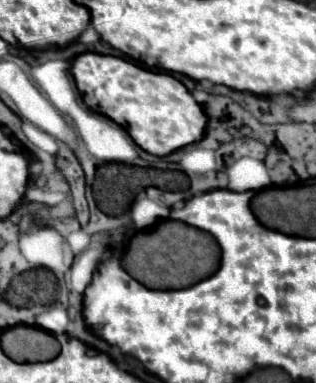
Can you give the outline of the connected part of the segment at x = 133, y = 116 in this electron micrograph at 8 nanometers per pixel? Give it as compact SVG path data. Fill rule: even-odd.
M85 52L85 54L75 56L71 62L71 74L77 82L77 88L83 96L83 100L95 112L99 112L99 114L111 118L113 122L117 122L119 126L123 126L129 132L129 136L149 154L167 156L177 148L183 148L191 142L201 140L201 136L203 136L203 130L205 130L203 108L193 100L189 90L179 80L175 80L171 74L151 72L151 70L139 68L123 58L101 56L101 54L93 54L93 52Z

